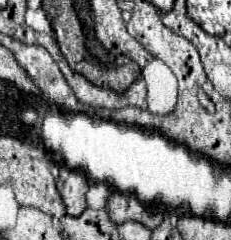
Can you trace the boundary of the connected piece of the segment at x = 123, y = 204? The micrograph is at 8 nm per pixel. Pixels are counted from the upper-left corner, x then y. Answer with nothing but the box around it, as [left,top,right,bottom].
[107,190,149,224]

